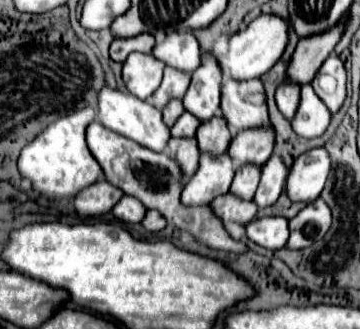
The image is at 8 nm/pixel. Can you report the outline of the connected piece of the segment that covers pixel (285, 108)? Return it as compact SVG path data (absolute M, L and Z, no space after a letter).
M284 81L278 89L276 89L276 105L280 109L280 113L286 117L286 119L292 119L296 109L298 109L298 101L300 101L300 87L290 83L290 81Z

